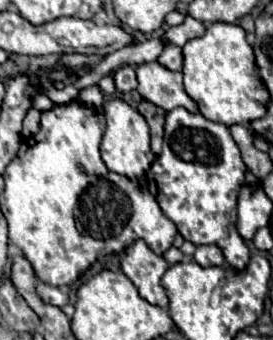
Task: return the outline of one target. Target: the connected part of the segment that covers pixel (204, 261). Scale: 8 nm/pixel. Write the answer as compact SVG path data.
M213 244L211 246L197 246L197 252L193 254L193 260L203 268L207 268L207 266L225 266L223 254Z

